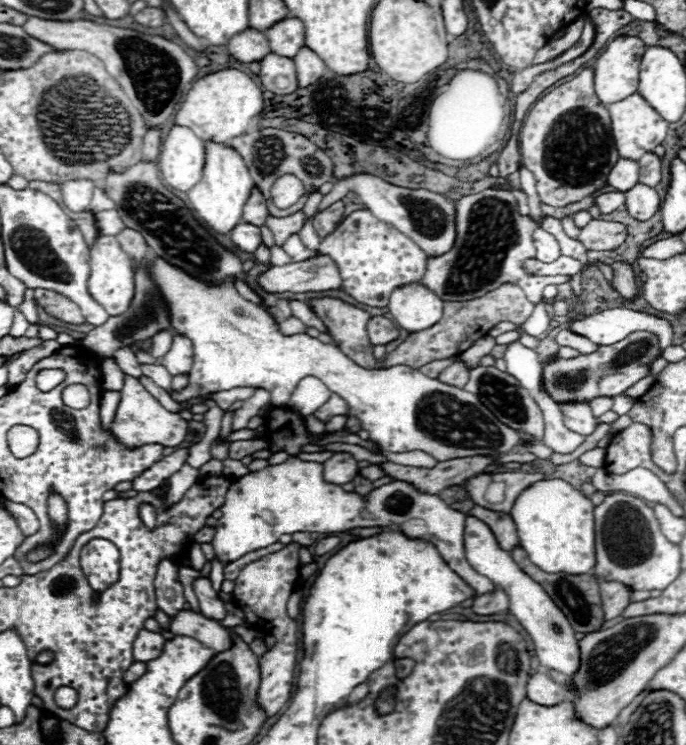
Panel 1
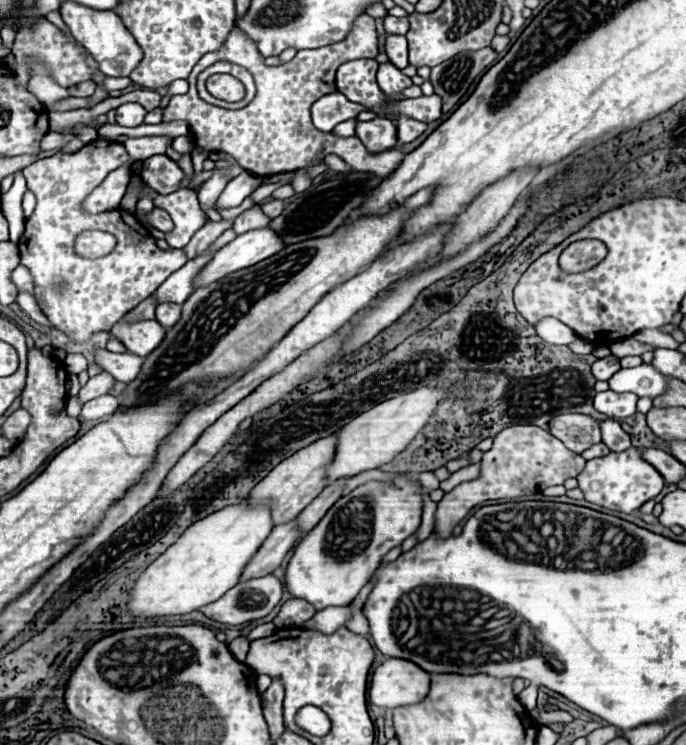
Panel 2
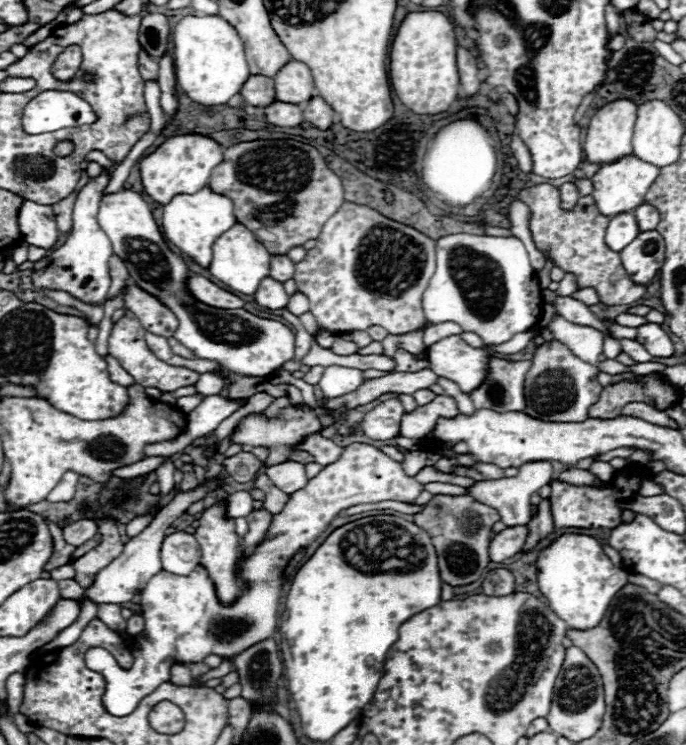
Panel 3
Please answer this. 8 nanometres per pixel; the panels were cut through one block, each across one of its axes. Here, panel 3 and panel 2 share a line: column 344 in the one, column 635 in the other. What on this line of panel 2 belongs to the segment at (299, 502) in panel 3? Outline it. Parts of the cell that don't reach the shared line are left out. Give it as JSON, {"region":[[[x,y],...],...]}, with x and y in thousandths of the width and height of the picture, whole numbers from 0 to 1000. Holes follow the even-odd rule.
{"region":[[[915,601],[910,607],[889,607],[886,612],[878,615],[863,615],[854,620],[854,628],[843,642],[843,655],[851,660],[854,671],[889,685],[901,687],[924,687],[930,685],[939,674],[950,671],[953,666],[962,663],[968,655],[968,642],[936,615],[936,601]]]}

